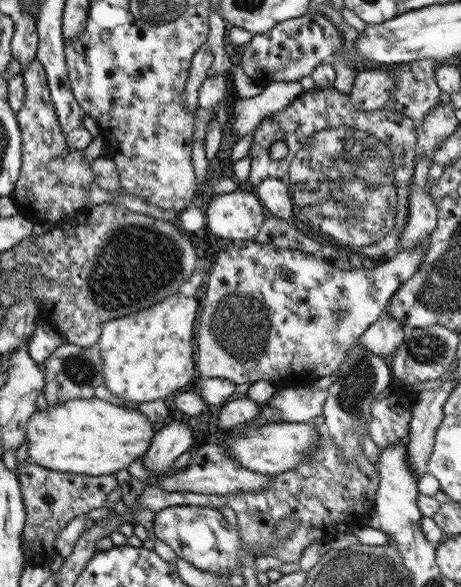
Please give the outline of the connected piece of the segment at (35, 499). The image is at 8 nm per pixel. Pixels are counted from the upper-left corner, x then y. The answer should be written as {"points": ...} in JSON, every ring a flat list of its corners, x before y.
{"points":[[28,459,25,463,17,464,16,474,26,514,21,547,24,561,29,566,42,566,50,562,57,555,54,540,67,523,77,515,104,506,107,494,118,487,114,474,96,476,53,471,29,462]]}

